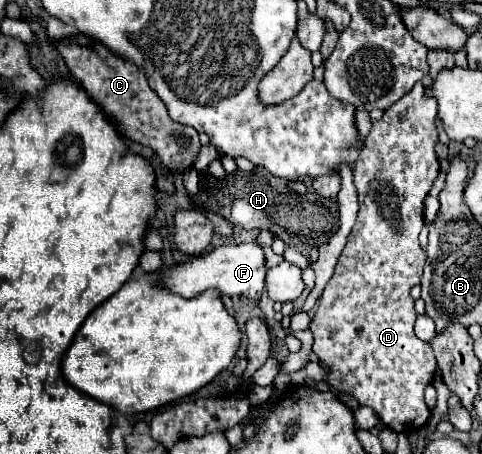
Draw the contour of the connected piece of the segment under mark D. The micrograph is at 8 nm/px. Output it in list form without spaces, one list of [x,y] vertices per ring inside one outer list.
[[[418,81],[408,95],[394,103],[394,107],[386,109],[380,121],[374,121],[358,165],[354,165],[354,185],[360,203],[358,219],[310,323],[314,333],[312,351],[318,355],[320,365],[328,369],[328,389],[354,395],[360,405],[374,409],[374,413],[396,433],[416,433],[428,423],[430,409],[424,403],[424,389],[432,383],[438,369],[430,343],[420,341],[414,335],[416,311],[414,299],[410,297],[410,289],[420,283],[422,267],[426,263],[426,251],[418,243],[418,233],[424,225],[424,197],[440,169],[434,151],[438,141],[434,125],[436,113],[436,99],[428,97],[424,83]]]

